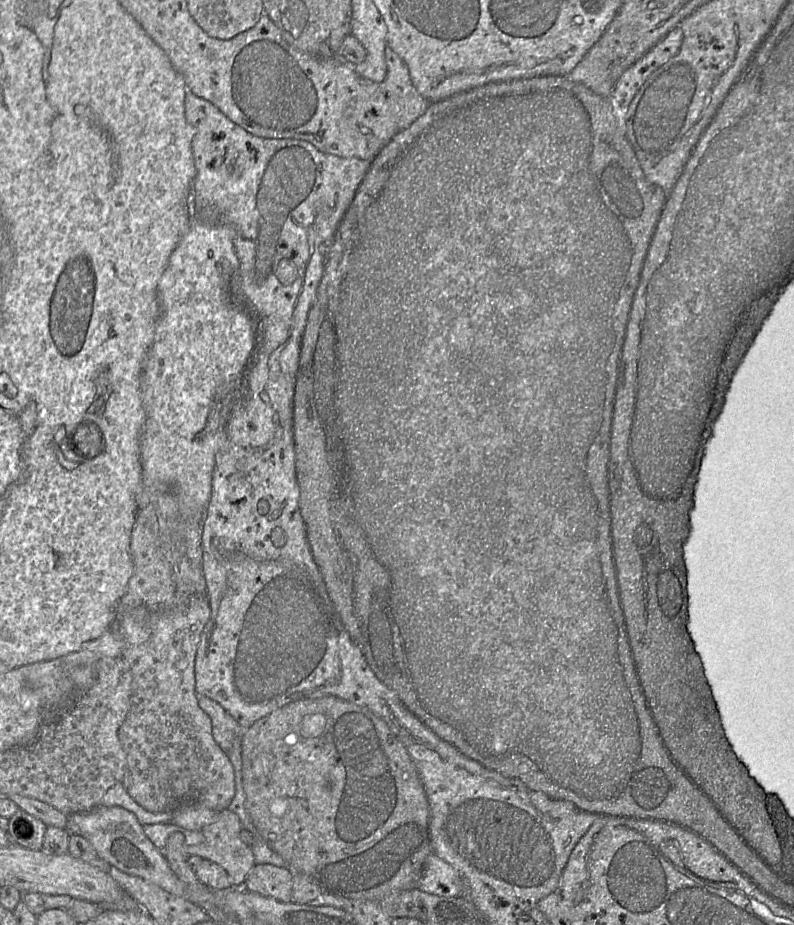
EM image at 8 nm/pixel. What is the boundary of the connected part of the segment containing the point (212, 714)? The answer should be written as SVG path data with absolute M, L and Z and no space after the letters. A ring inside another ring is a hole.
M198 695L198 705L211 720L215 742L224 752L228 752L234 739L242 735L241 727L219 703L207 696Z

